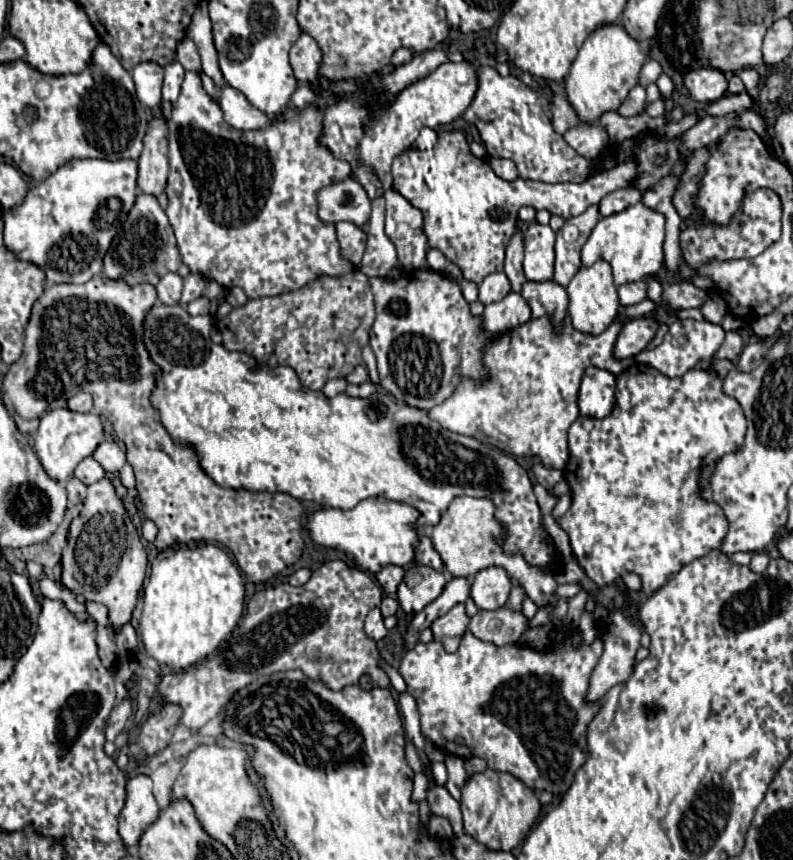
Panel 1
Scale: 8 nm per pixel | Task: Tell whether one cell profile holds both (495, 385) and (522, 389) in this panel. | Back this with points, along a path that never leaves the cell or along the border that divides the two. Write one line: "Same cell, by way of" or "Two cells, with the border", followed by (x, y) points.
Same cell, by way of (494, 391), (504, 404)

